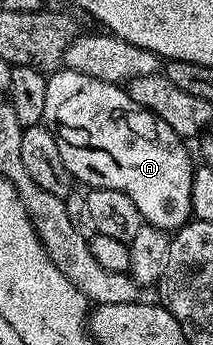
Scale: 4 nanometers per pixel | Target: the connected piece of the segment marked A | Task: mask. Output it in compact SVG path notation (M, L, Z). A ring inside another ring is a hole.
M63 67L47 77L45 87L45 115L43 121L53 130L61 159L69 167L72 178L83 187L91 189L112 189L121 191L137 203L144 222L159 229L174 231L192 220L191 196L196 166L191 165L188 142L169 127L157 115L145 107L133 103L126 88L110 85L101 79L93 79L84 73Z

